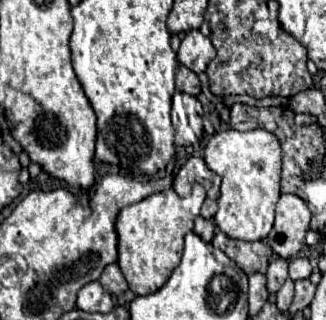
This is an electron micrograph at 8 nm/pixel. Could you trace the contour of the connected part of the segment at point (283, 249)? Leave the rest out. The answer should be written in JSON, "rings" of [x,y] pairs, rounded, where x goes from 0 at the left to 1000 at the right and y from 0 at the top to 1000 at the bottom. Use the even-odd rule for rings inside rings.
{"rings":[[[865,606],[853,638],[847,638],[847,688],[840,706],[822,731],[822,763],[834,769],[834,781],[859,800],[859,806],[902,806],[914,800],[914,788],[933,769],[933,738],[951,719],[951,656],[939,644],[939,631],[902,606]]]}

